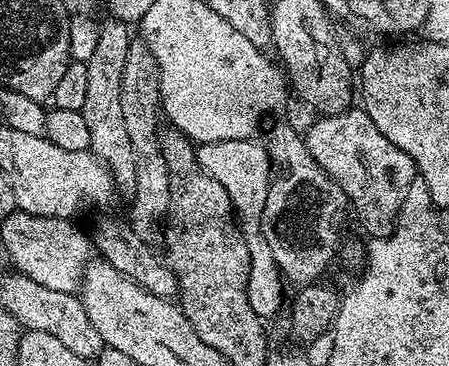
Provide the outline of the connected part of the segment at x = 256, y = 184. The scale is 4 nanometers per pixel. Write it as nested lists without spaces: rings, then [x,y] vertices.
[[[217,140],[202,142],[197,148],[197,162],[202,171],[212,173],[212,178],[223,186],[232,201],[236,220],[245,227],[249,235],[249,247],[253,251],[255,269],[251,284],[247,290],[248,302],[258,317],[268,319],[281,307],[284,280],[275,263],[271,247],[268,246],[267,235],[263,232],[263,209],[266,206],[269,182],[272,180],[272,161],[268,148],[257,144],[256,140]]]

